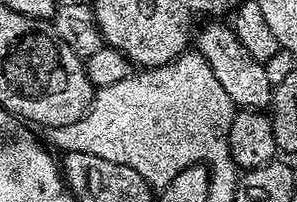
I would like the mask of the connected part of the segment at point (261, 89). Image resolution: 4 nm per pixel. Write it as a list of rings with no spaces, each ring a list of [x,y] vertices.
[[[207,22],[203,29],[198,29],[194,37],[194,47],[209,62],[209,70],[213,70],[214,77],[221,82],[222,89],[239,110],[267,110],[271,108],[273,77],[267,73],[267,68],[260,57],[249,54],[245,46],[239,41],[239,35],[234,27],[227,22]]]

